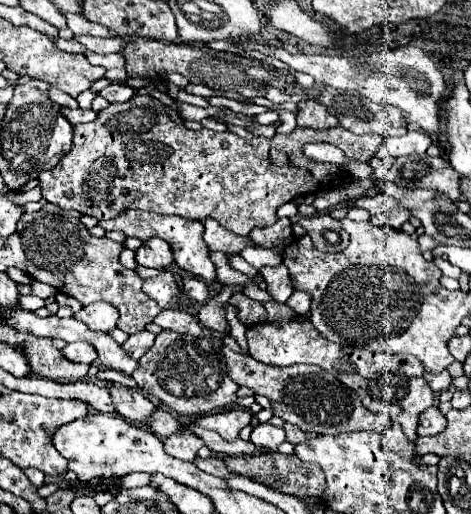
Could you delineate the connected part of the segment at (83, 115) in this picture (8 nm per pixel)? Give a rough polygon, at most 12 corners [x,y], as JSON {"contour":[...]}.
{"contour":[[62,108],[72,126],[92,122],[98,116],[94,110]]}

